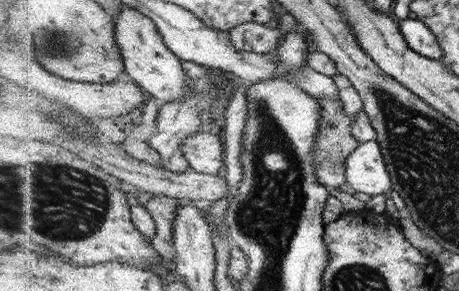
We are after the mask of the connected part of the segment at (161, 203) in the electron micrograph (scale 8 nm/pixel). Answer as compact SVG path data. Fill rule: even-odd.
M158 194L146 203L151 215L154 215L155 222L158 224L158 236L160 238L173 242L180 205L181 201L179 199Z

